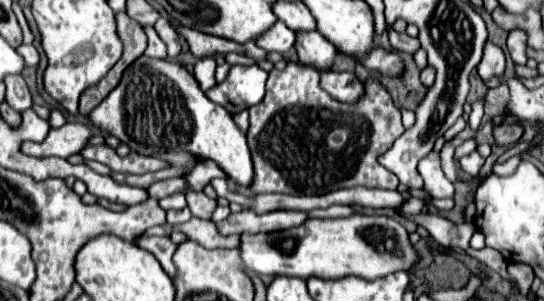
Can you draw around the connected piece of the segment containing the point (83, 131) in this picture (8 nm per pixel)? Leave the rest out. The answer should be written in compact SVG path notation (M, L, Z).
M65 124L61 128L51 128L47 138L37 144L37 142L23 142L21 152L27 156L37 156L37 158L47 158L47 156L59 156L59 158L69 158L71 154L81 152L85 142L89 140L91 130L87 124Z

